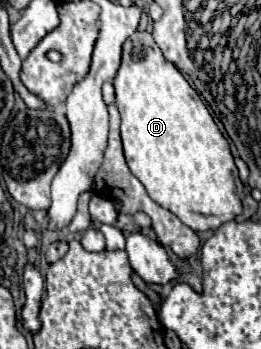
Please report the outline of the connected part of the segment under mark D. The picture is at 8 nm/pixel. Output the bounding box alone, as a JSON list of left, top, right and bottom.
[114,32,244,232]

